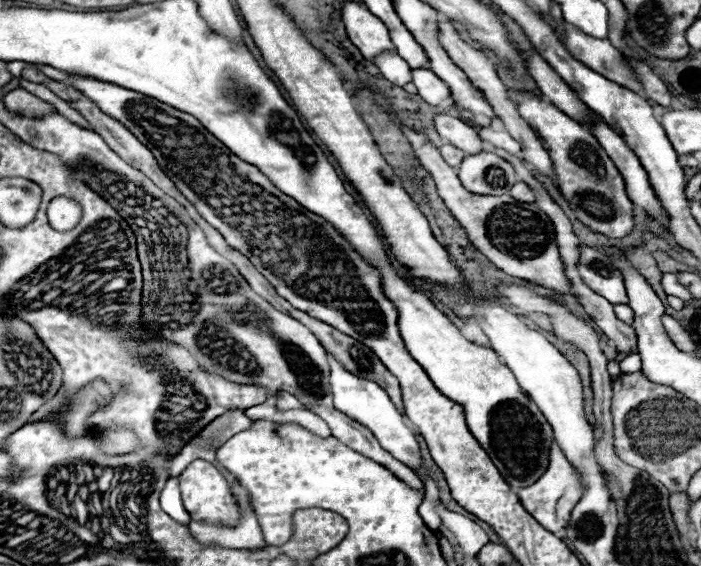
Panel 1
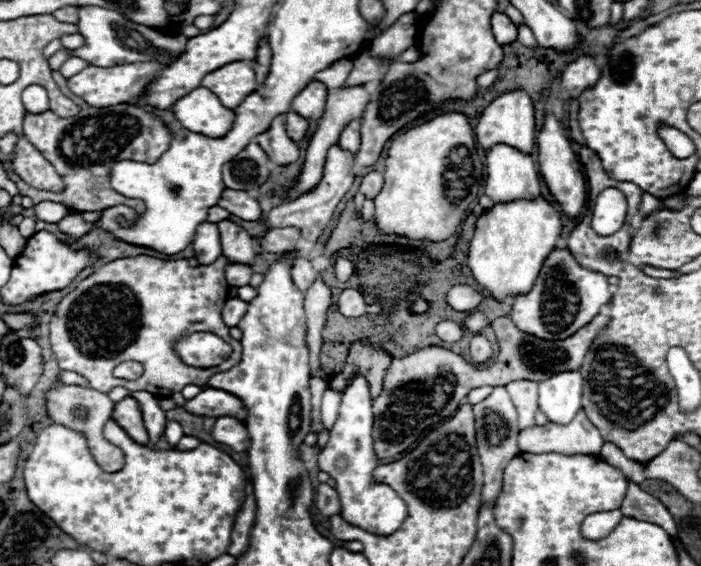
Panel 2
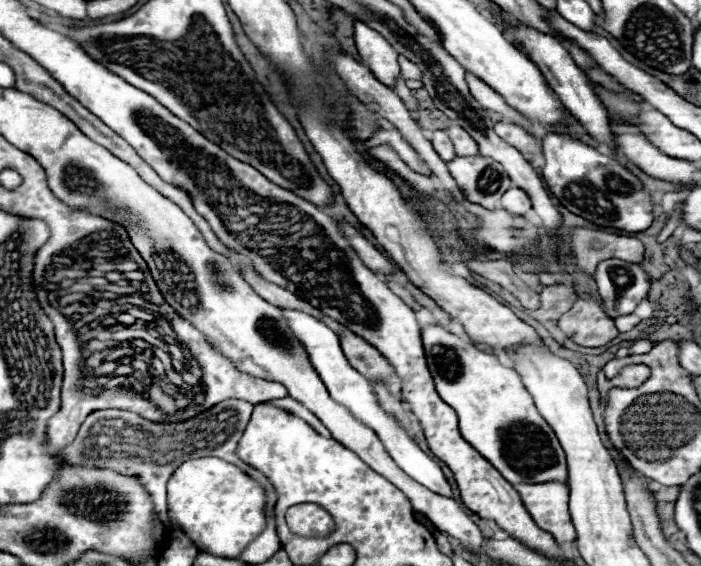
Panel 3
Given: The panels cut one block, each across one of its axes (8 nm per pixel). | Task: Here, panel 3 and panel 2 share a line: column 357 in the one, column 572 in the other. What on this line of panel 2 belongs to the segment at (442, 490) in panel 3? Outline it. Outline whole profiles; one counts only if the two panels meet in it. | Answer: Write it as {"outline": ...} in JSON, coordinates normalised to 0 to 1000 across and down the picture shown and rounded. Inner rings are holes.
{"outline":[[[796,657],[767,682],[767,717],[785,746],[813,746],[830,710],[830,657]]]}

